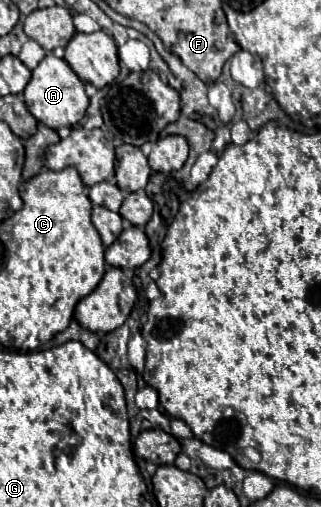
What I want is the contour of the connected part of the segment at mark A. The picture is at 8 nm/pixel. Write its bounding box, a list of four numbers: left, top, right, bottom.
[23,52,89,130]

